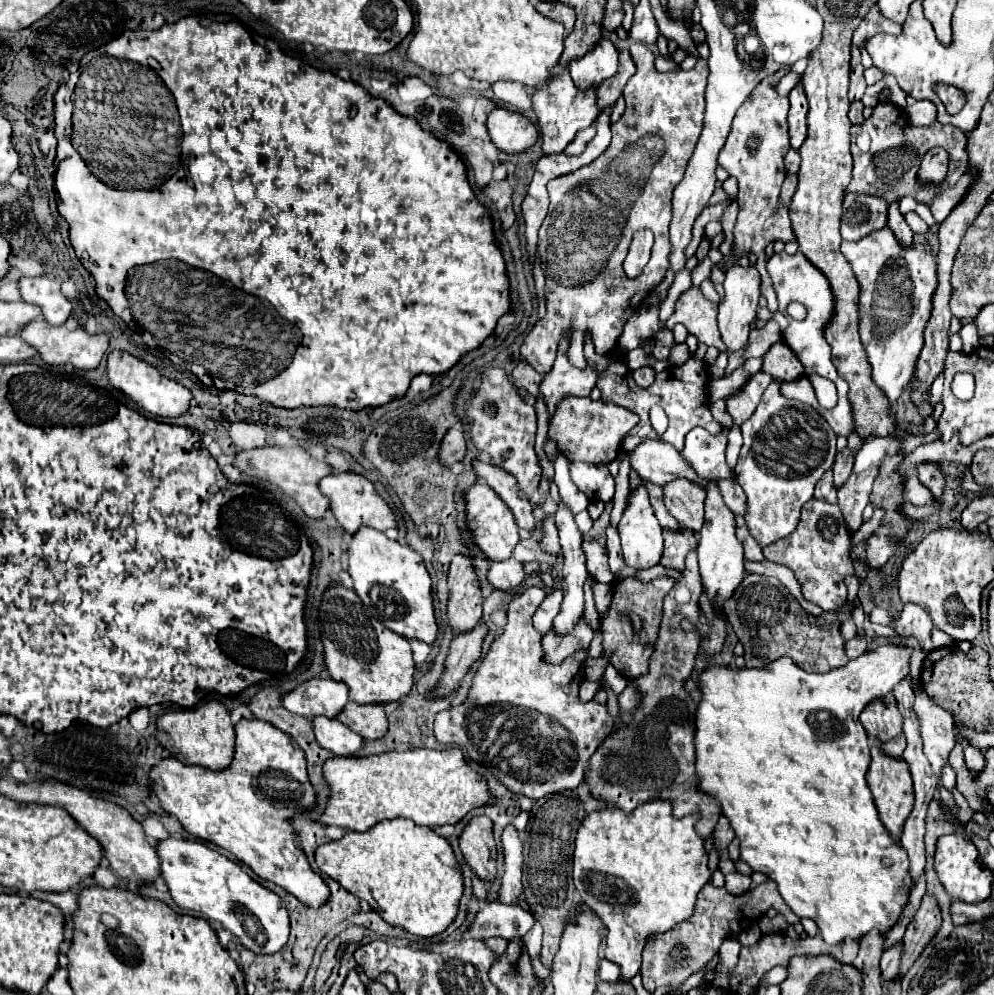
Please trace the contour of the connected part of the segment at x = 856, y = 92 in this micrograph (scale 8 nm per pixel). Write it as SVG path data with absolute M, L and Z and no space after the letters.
M852 46L852 68L850 68L850 100L860 100L864 90L866 90L866 82L864 82L864 66L860 62L860 50L856 46Z

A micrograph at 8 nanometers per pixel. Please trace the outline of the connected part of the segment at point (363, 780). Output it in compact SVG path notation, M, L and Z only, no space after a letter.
M458 748L448 750L392 750L376 756L334 756L322 766L330 796L318 822L324 826L342 826L364 832L370 826L392 820L410 818L418 826L456 824L472 808L490 802L484 776L474 772Z

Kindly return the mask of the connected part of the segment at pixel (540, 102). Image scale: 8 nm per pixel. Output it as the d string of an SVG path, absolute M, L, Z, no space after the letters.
M554 74L532 96L532 110L538 118L540 140L544 154L560 154L580 130L588 128L596 120L596 92L580 92L568 74Z

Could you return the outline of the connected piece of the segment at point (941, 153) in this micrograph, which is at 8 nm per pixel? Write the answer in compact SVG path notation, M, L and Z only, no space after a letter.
M934 148L934 150L928 150L924 160L922 160L922 166L918 170L918 184L920 186L926 186L926 184L942 184L946 174L948 174L948 154L944 148Z

